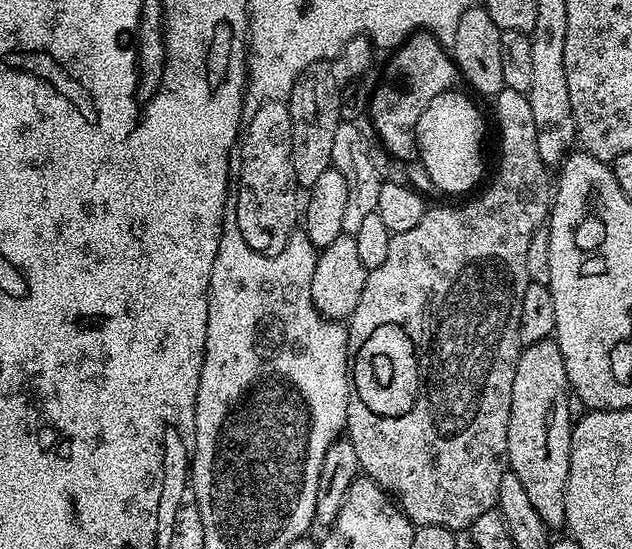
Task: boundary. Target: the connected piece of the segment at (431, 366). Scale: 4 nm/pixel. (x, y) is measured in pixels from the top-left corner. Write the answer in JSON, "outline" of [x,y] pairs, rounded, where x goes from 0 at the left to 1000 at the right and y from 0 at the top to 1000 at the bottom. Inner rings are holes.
{"outline":[[[797,160],[782,179],[782,191],[785,191],[785,228],[791,233],[791,310],[786,311],[785,324],[778,332],[775,332],[777,328],[771,332],[771,337],[774,335],[772,346],[761,359],[748,357],[741,362],[748,362],[748,366],[741,366],[736,373],[690,373],[685,381],[684,375],[672,379],[668,399],[661,399],[661,408],[649,413],[649,421],[620,426],[611,474],[604,477],[604,486],[592,486],[582,492],[582,506],[571,537],[573,556],[579,548],[592,548],[592,545],[595,548],[614,548],[617,541],[674,537],[669,576],[665,576],[663,599],[658,599],[661,610],[655,610],[655,603],[649,608],[649,617],[655,617],[655,647],[661,647],[661,676],[665,678],[665,718],[655,734],[655,741],[649,741],[649,749],[642,749],[628,760],[606,760],[592,749],[585,749],[585,741],[579,741],[579,734],[573,734],[573,725],[568,723],[568,707],[562,699],[555,703],[547,734],[547,756],[551,758],[547,800],[560,814],[560,829],[566,829],[566,843],[574,867],[593,876],[609,898],[619,902],[627,918],[631,920],[633,929],[646,940],[646,947],[658,960],[685,956],[687,960],[706,960],[717,967],[739,965],[750,953],[750,945],[756,945],[756,938],[769,938],[769,931],[786,925],[788,887],[794,887],[794,872],[801,860],[804,772],[807,770],[807,734],[813,712],[813,676],[826,634],[820,610],[820,588],[826,574],[826,537],[832,537],[832,523],[837,514],[835,495],[832,494],[832,457],[839,452],[839,435],[845,428],[845,421],[856,417],[862,404],[869,401],[870,375],[877,364],[877,337],[872,328],[867,332],[869,302],[861,299],[858,282],[851,282],[851,246],[845,231],[845,202],[839,202],[835,171]],[[677,443],[684,443],[680,450],[687,454],[690,464],[693,461],[712,464],[712,479],[718,486],[709,486],[709,490],[712,494],[718,490],[718,497],[722,497],[718,505],[715,505],[715,497],[684,497],[684,483],[677,483]],[[709,505],[715,505],[715,512],[709,515],[699,541],[696,541],[696,534],[677,534],[677,512],[709,512]],[[684,541],[696,541],[696,548],[693,548],[687,570],[674,574],[677,556],[684,556]],[[671,763],[696,763],[699,781],[690,789],[690,796],[684,796],[684,807],[671,807]],[[750,811],[759,811],[756,825],[750,825],[750,818],[744,818]]]}

